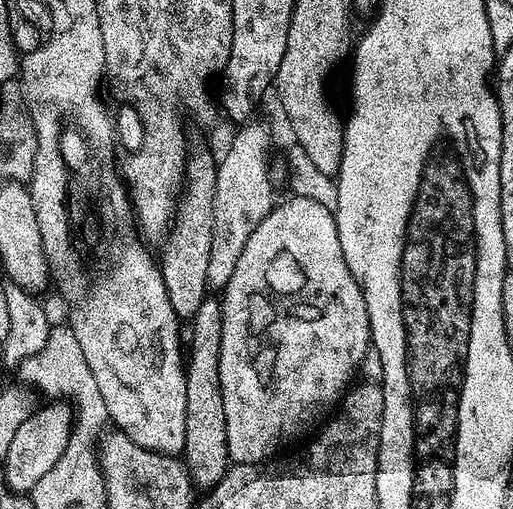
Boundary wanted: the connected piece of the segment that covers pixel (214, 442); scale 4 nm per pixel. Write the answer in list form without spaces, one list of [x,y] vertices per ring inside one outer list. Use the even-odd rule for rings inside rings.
[[[216,336],[206,339],[205,342],[202,340],[198,341],[192,348],[192,355],[187,355],[186,358],[186,412],[184,413],[184,452],[182,461],[188,471],[188,476],[192,481],[193,487],[200,492],[207,492],[212,487],[217,486],[230,465],[228,449],[226,448],[226,416],[222,408],[222,392],[220,391],[220,339]]]

